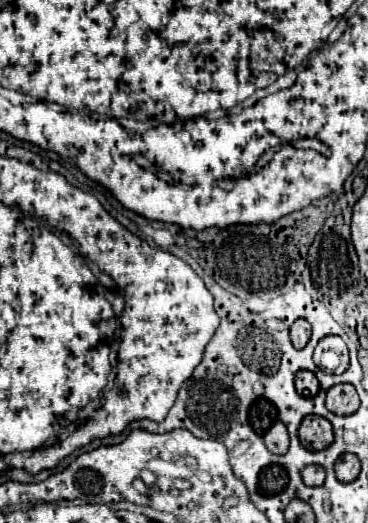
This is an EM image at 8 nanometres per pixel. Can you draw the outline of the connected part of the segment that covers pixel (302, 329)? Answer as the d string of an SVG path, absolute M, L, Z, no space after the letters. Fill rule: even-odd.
M298 319L294 321L292 329L290 329L290 339L292 339L292 345L296 349L304 349L306 343L310 341L310 333L312 333L312 327L306 319Z

